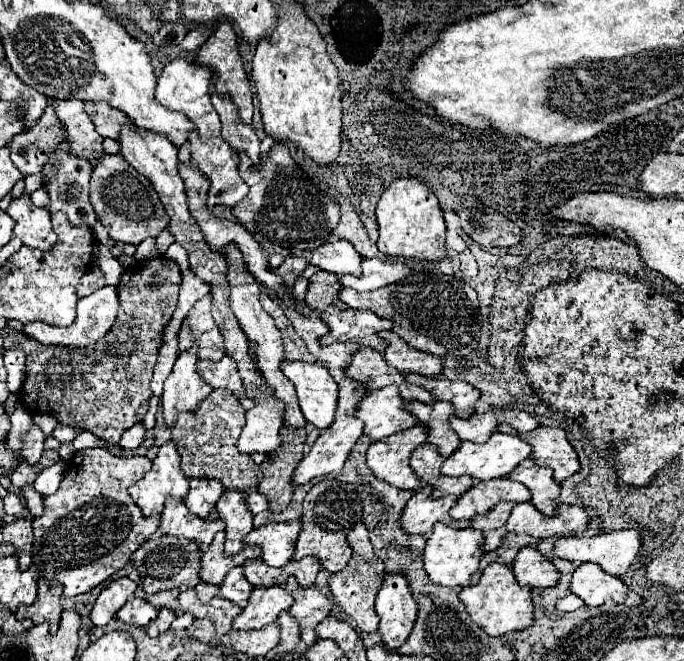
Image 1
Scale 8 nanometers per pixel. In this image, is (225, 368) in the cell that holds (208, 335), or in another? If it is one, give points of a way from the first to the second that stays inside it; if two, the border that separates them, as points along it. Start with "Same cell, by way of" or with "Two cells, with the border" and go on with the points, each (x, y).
Two cells, with the border (198, 359), (212, 360), (213, 362), (218, 362), (219, 360), (221, 360), (221, 358), (223, 358), (223, 356), (226, 355)

